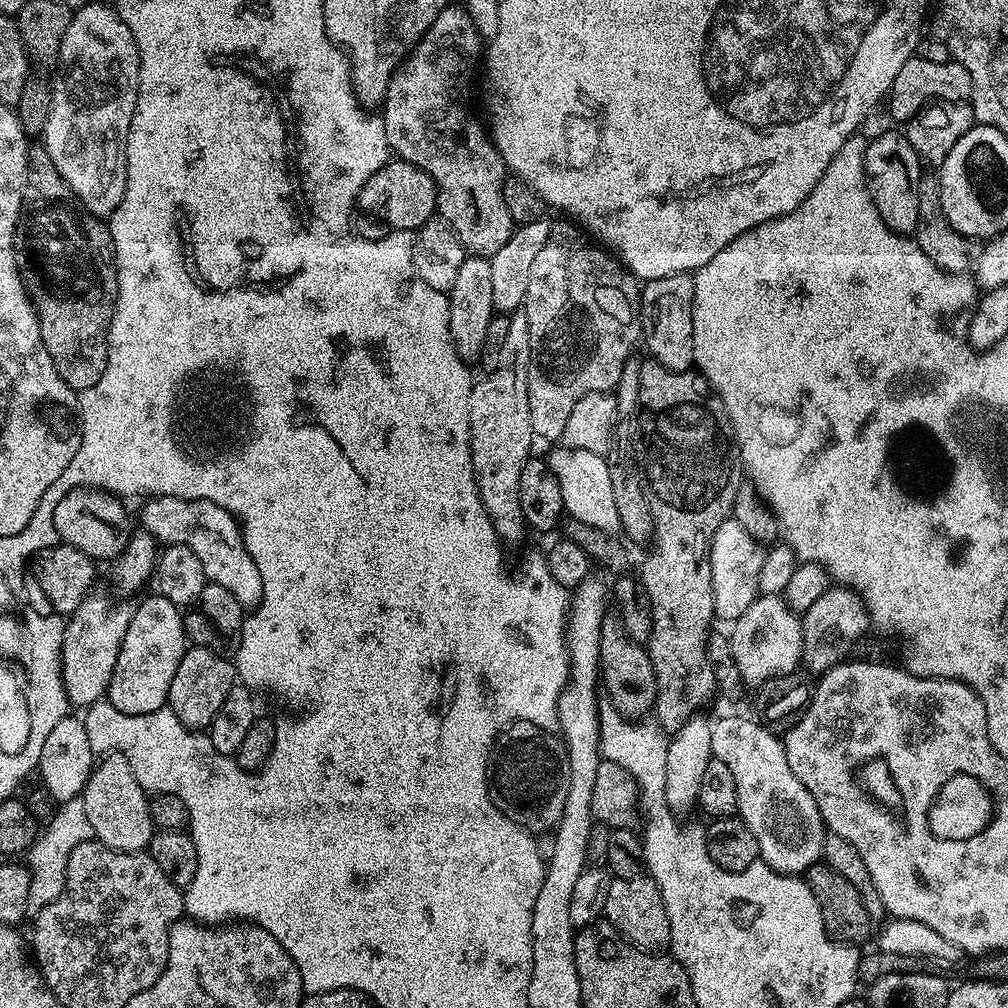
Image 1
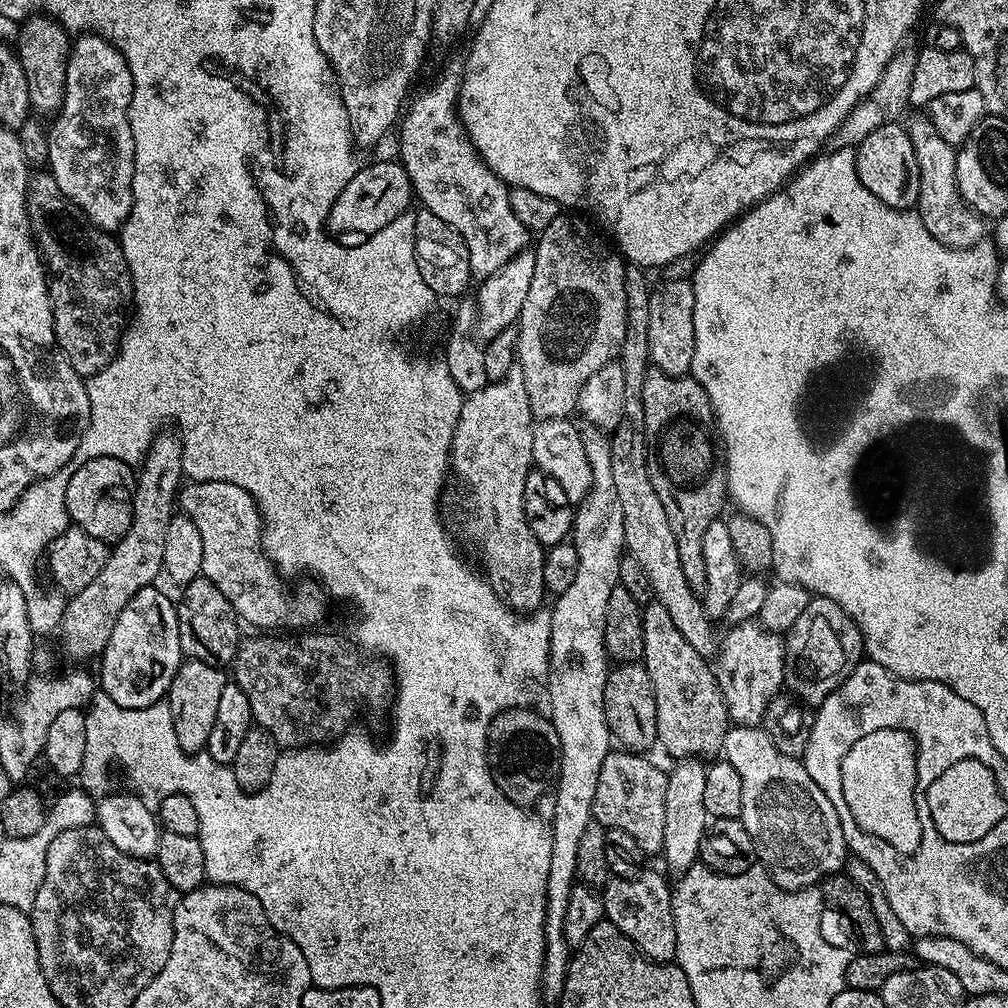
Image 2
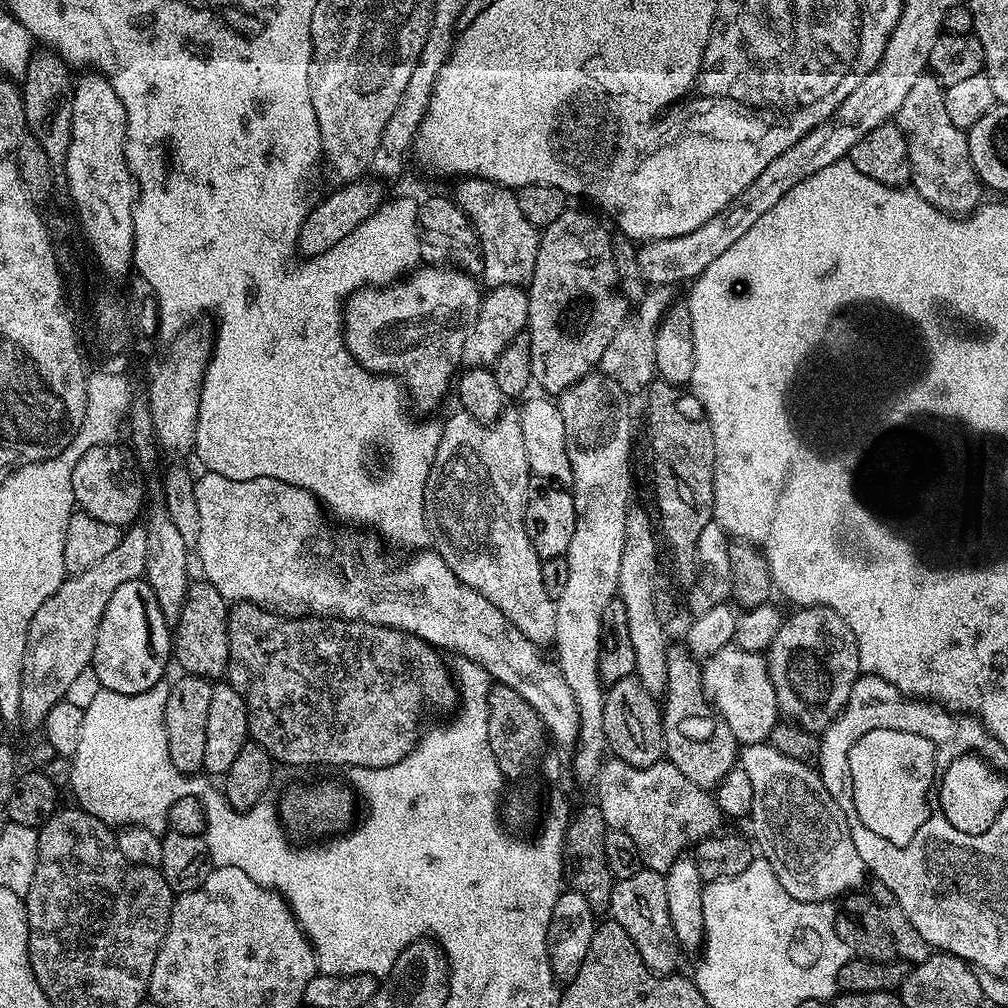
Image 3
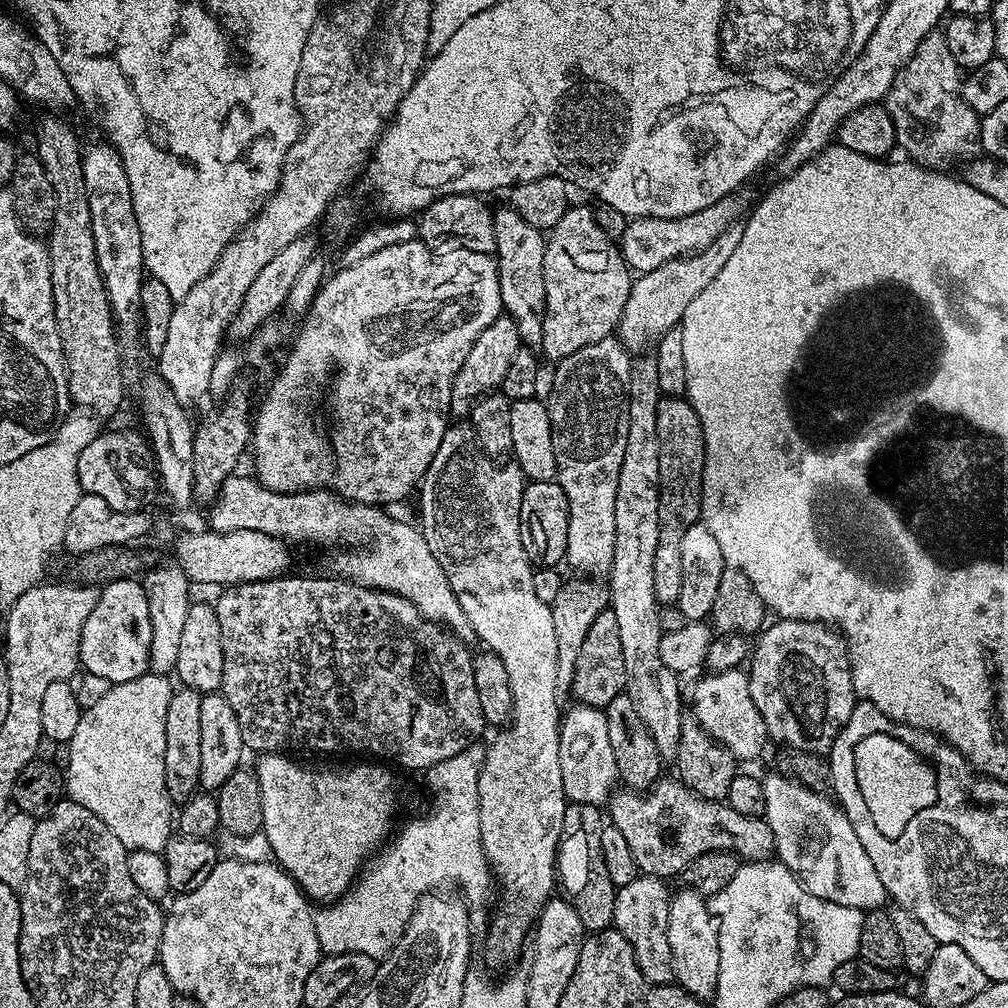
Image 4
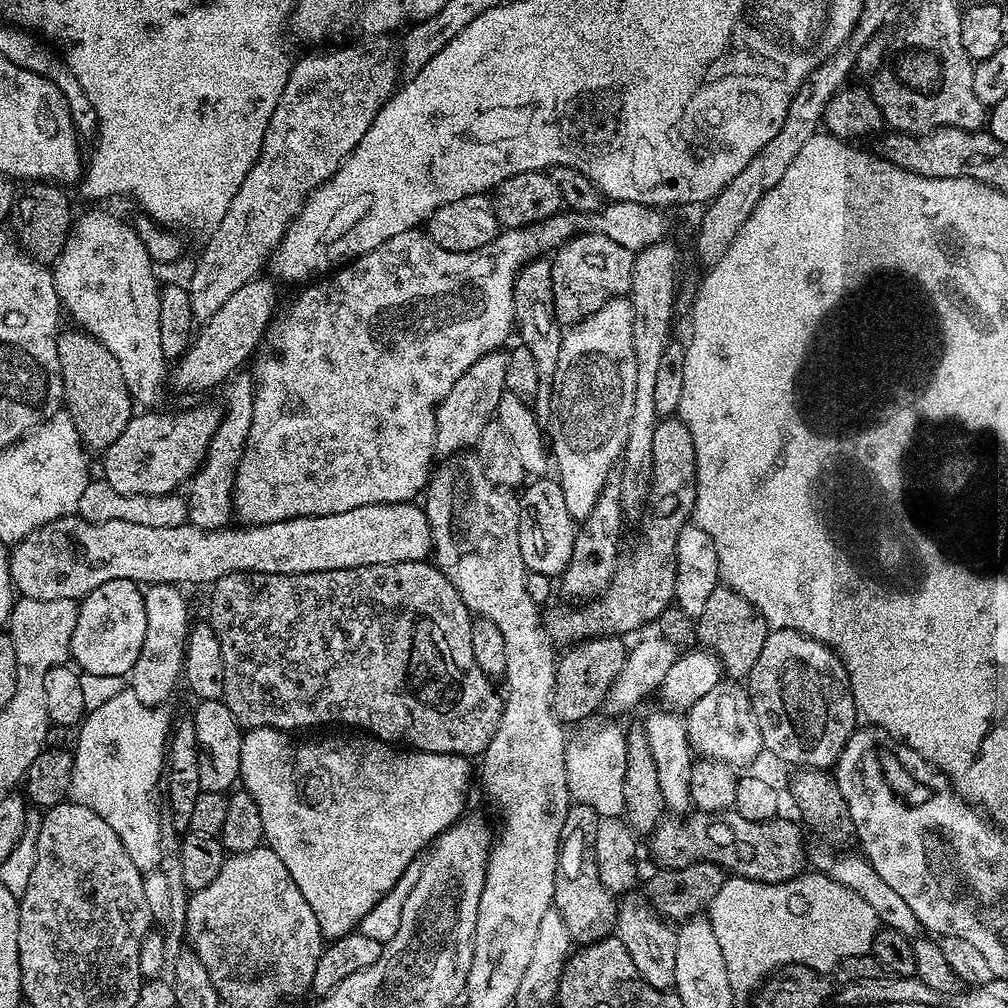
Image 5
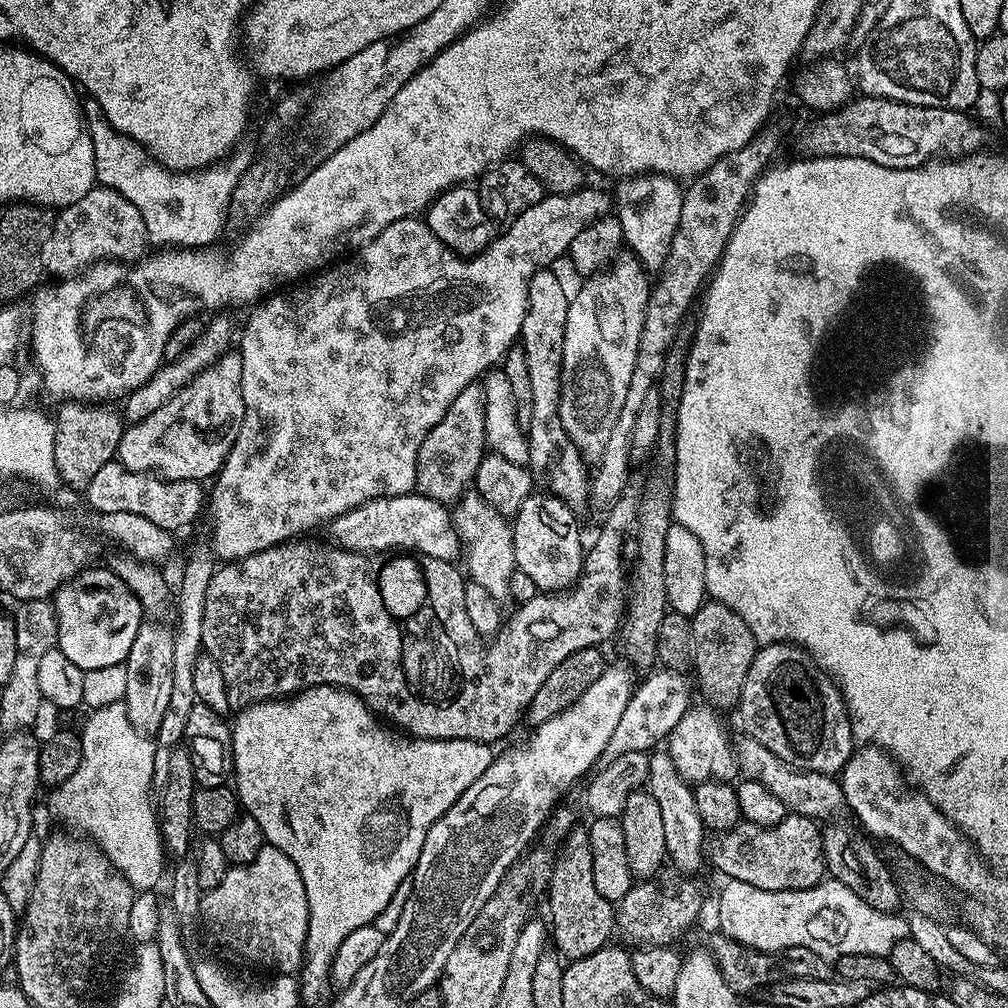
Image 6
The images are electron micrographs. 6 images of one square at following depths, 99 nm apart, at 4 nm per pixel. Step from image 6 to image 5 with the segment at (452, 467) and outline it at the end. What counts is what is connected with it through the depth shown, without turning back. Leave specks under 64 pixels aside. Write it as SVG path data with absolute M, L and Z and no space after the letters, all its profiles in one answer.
M497 350L478 358L454 386L450 394L436 409L436 451L442 457L451 452L460 452L463 448L471 449L478 442L482 430L496 415L496 407L506 390L506 362L508 352Z

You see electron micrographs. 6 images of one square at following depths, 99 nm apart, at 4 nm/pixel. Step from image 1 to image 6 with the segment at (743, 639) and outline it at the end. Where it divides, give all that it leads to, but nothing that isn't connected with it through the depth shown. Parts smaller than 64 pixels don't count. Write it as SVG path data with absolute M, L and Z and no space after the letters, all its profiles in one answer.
M711 706L696 707L689 707L682 722L678 722L678 726L674 726L674 730L666 738L668 756L674 762L678 774L693 786L706 784L711 780L735 781L738 776L736 753L733 741L728 741L728 732L720 721L721 713Z

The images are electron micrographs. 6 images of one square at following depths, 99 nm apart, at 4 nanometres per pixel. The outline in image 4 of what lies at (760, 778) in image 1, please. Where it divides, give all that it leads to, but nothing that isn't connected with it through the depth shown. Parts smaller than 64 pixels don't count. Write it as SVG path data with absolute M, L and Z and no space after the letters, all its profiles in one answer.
M771 775L762 780L766 794L762 819L774 834L775 859L780 859L777 861L790 869L803 891L814 894L817 900L829 900L840 908L855 908L864 914L883 909L890 900L886 886L882 886L870 854L858 842L858 834L854 834L854 826L839 803L827 800L823 791L807 788L799 780Z

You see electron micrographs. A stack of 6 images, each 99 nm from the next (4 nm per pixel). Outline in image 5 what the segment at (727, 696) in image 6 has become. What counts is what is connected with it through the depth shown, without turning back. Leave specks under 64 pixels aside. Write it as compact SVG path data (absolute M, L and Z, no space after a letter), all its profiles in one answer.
M718 586L706 602L706 610L695 617L695 622L697 641L705 649L716 653L725 673L732 678L747 677L754 662L758 662L762 642L766 642L770 631L768 623L760 617L760 611L732 588Z

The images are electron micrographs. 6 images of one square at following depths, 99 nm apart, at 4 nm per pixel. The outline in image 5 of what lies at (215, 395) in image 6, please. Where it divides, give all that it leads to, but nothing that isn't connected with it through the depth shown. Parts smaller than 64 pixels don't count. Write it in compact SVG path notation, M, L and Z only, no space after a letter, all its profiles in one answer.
M204 404L189 412L160 411L144 410L141 416L133 415L126 430L118 434L118 442L104 449L102 476L116 492L127 496L166 496L175 493L183 480L183 484L191 481L203 463L221 422L221 409Z

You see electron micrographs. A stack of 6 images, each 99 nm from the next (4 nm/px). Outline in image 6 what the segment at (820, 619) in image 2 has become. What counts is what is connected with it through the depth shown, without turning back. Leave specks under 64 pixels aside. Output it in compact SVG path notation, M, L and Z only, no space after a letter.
M781 642L757 647L742 686L739 712L747 735L801 772L836 776L854 751L848 708L836 681L794 644Z

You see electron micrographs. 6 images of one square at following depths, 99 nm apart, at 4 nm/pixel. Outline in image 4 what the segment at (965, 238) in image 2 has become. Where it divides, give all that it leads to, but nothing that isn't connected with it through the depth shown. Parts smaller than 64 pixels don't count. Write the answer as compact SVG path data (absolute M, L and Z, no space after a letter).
M943 31L929 33L918 42L914 54L904 63L900 73L894 78L886 97L886 107L890 118L896 127L896 143L902 149L909 161L915 162L921 168L931 170L948 170L955 160L967 161L977 155L980 148L980 121L976 111L964 101L960 93L962 69L954 62L954 54L950 54L950 46L946 46Z

